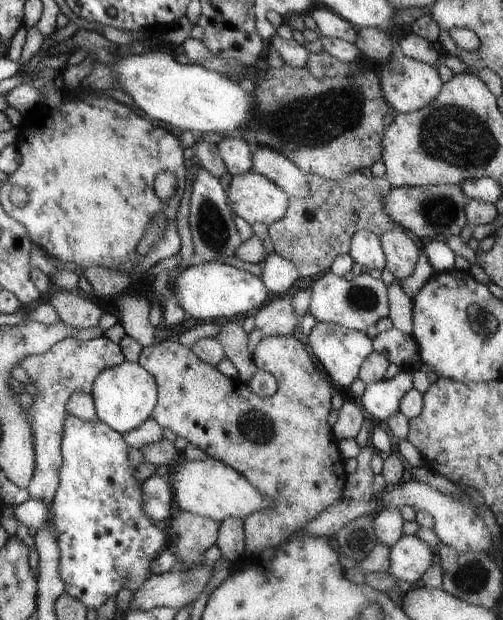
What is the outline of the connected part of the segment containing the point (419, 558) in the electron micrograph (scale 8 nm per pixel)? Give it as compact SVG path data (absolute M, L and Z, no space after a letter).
M403 535L389 549L388 573L395 581L416 583L435 561L427 544L415 535Z

